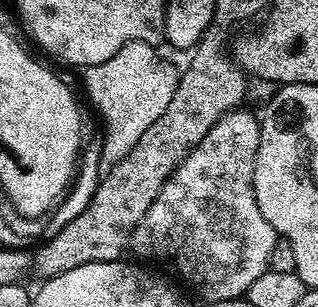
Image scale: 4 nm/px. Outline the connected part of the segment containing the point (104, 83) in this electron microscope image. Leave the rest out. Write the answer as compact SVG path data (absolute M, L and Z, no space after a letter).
M132 41L120 49L120 53L115 53L113 57L108 57L108 61L100 61L100 65L85 68L86 91L90 94L90 99L94 102L96 110L102 114L102 123L106 126L106 136L102 139L102 159L106 165L118 163L128 153L132 153L136 141L140 141L140 136L154 124L168 109L168 101L172 101L172 93L176 93L178 88L179 68L173 67L166 59L161 59L157 55L155 48L144 41Z

